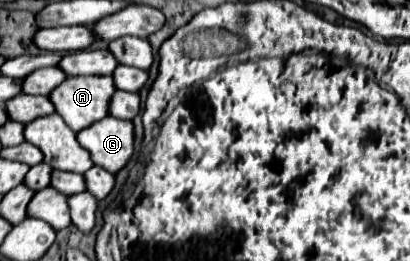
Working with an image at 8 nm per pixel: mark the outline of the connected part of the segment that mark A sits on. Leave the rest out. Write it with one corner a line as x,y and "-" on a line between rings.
103,75
67,77
49,99
73,131
81,131
109,115
115,83

